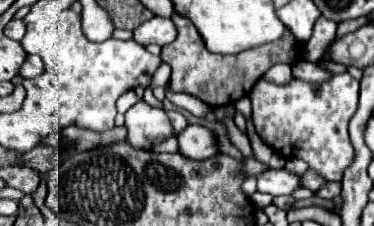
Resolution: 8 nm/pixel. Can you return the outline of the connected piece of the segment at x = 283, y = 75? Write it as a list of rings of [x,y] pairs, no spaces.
[[[285,63],[273,65],[273,67],[265,73],[265,79],[271,81],[271,83],[279,83],[279,85],[289,83],[289,81],[291,81],[291,65],[285,65]]]

